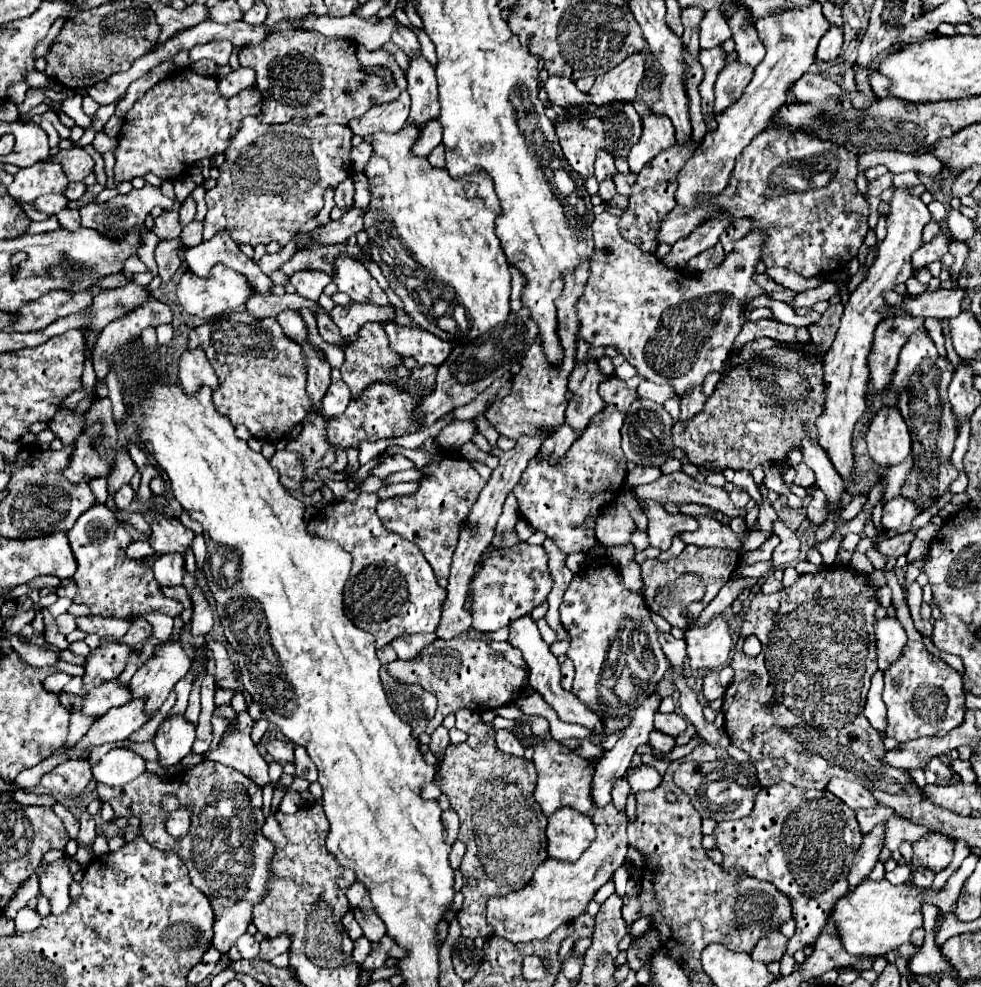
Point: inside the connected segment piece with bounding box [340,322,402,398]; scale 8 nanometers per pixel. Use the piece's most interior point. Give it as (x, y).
(369, 359)

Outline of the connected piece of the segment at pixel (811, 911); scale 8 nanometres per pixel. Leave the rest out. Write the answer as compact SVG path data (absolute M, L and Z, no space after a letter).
M788 782L778 786L762 788L756 796L754 810L742 820L718 822L712 836L716 838L716 848L724 854L722 868L726 872L744 872L746 876L772 882L792 904L792 918L796 922L796 932L788 940L788 954L804 950L808 944L814 944L822 928L828 922L828 914L838 898L848 892L848 870L852 868L852 858L862 842L862 832L856 822L856 812L834 794L820 790L800 790Z

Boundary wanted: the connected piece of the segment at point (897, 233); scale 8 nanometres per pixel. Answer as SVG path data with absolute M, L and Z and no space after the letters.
M900 186L894 190L894 198L890 202L892 206L892 212L890 216L886 218L886 238L882 240L882 244L878 246L878 258L876 262L870 266L870 272L866 276L866 280L850 294L848 302L844 304L844 314L842 314L842 322L840 322L840 328L836 332L836 338L830 346L830 350L826 352L824 356L824 386L826 386L826 402L824 402L824 412L818 416L816 420L816 428L818 428L818 442L820 446L828 452L834 468L842 474L844 480L852 480L852 466L854 466L854 460L852 460L852 430L854 430L854 424L856 420L864 414L866 410L866 394L864 390L868 388L868 354L870 354L870 348L872 348L872 336L874 336L874 330L878 326L878 322L882 320L880 318L880 306L886 306L884 302L884 292L888 290L894 290L896 284L900 282L906 282L910 276L914 276L914 268L912 268L912 262L910 262L910 256L922 246L922 230L924 226L932 220L930 218L930 212L926 208L926 204L910 194L910 188L908 186Z

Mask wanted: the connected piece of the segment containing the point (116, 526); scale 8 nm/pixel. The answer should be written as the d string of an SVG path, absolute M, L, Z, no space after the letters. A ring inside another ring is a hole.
M96 504L86 510L68 532L68 540L78 562L76 572L70 576L78 588L76 596L72 598L76 604L86 604L92 614L116 618L128 618L130 614L142 612L160 612L168 616L178 616L182 612L180 602L162 594L160 584L154 580L152 566L146 562L148 558L134 560L126 556L126 548L132 542L130 534L108 506Z

